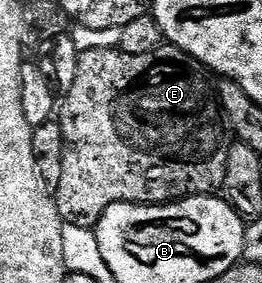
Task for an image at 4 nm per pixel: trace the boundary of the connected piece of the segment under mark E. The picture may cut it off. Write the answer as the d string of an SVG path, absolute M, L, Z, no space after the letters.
M165 43L157 51L153 51L149 55L129 55L123 52L120 48L109 49L91 49L80 52L79 62L77 63L76 79L73 81L72 89L65 93L65 96L61 101L61 124L63 127L63 162L61 163L61 183L54 186L53 196L55 199L55 205L59 209L59 216L63 218L64 222L69 224L75 224L77 227L87 228L94 230L98 225L99 220L105 215L105 211L109 207L113 207L117 203L129 203L130 205L169 205L177 201L183 201L186 197L209 197L218 194L223 188L225 183L225 167L229 163L229 151L231 150L232 142L227 141L229 138L229 129L225 124L225 118L223 116L222 108L219 104L219 98L213 85L207 82L209 78L208 70L197 59L190 57L185 51L181 51L176 45Z

